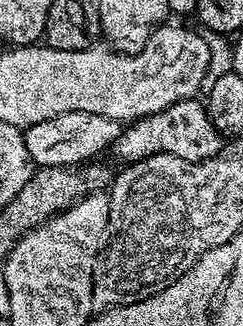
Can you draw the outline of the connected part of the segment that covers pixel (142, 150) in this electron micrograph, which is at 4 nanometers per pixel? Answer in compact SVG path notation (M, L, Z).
M188 98L176 102L171 108L163 108L163 112L155 112L151 116L143 116L128 123L120 136L113 141L111 154L114 154L121 164L138 162L156 154L170 154L183 160L202 162L222 153L221 138L222 131L213 123L206 103L197 98Z

